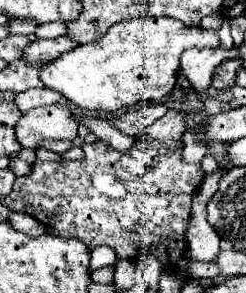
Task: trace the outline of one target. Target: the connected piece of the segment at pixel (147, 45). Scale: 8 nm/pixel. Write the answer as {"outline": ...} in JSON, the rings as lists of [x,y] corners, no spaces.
{"outline":[[[139,17],[113,25],[99,41],[85,43],[75,47],[69,53],[63,53],[55,61],[49,61],[41,69],[41,81],[45,87],[61,93],[65,99],[75,103],[81,109],[93,111],[117,111],[121,107],[139,103],[139,101],[159,101],[175,85],[179,57],[189,47],[219,47],[219,37],[207,33],[201,27],[187,27],[181,21],[169,17]]]}

